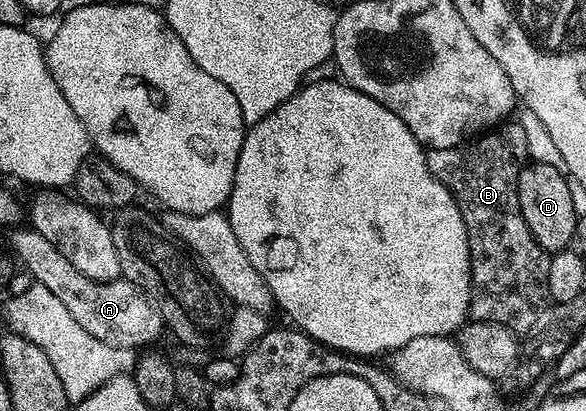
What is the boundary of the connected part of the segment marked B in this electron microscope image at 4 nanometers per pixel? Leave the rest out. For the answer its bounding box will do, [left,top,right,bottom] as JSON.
[427,122,551,334]

